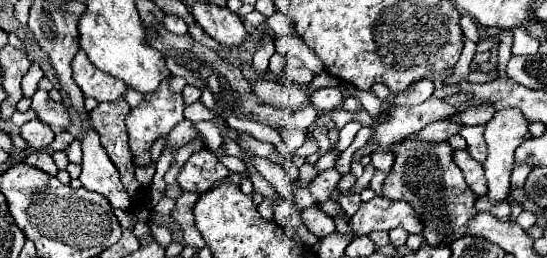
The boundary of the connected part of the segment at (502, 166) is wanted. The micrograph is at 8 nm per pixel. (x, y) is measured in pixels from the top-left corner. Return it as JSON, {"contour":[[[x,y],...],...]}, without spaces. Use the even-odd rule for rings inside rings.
{"contour":[[[518,107],[500,109],[486,123],[484,137],[486,137],[486,143],[488,143],[488,159],[484,161],[486,179],[488,179],[488,197],[492,201],[504,201],[506,193],[508,193],[508,187],[510,187],[510,173],[512,173],[512,167],[514,167],[514,151],[528,137],[528,121],[520,113]]]}

